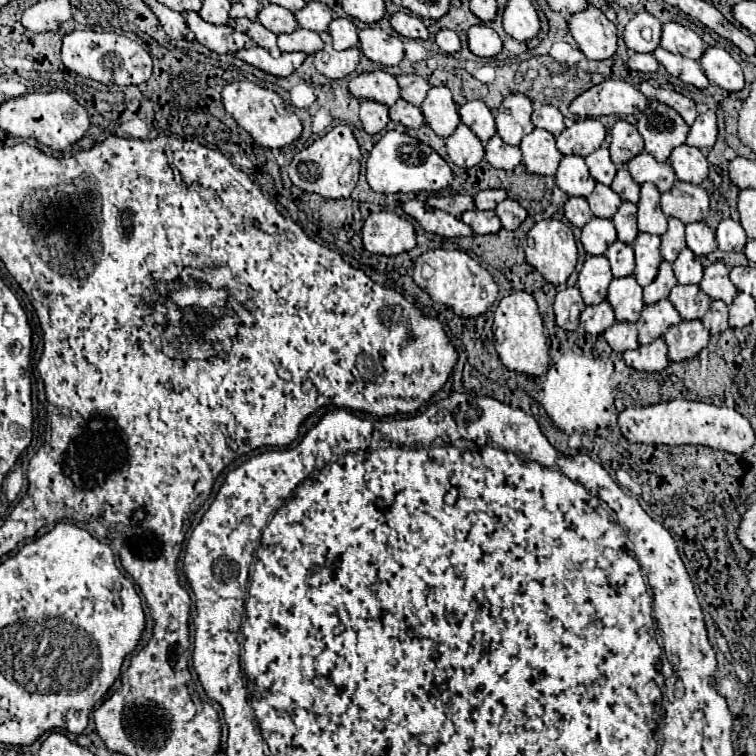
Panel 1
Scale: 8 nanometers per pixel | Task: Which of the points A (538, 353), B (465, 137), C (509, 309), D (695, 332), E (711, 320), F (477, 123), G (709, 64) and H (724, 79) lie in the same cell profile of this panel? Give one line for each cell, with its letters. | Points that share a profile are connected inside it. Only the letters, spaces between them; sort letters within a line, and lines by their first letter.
A C
B
D
E
F
G H

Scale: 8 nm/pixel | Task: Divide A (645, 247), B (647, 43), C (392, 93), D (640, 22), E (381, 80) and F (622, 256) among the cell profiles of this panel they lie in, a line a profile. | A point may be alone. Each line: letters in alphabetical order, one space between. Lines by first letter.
A
B D
C E
F

